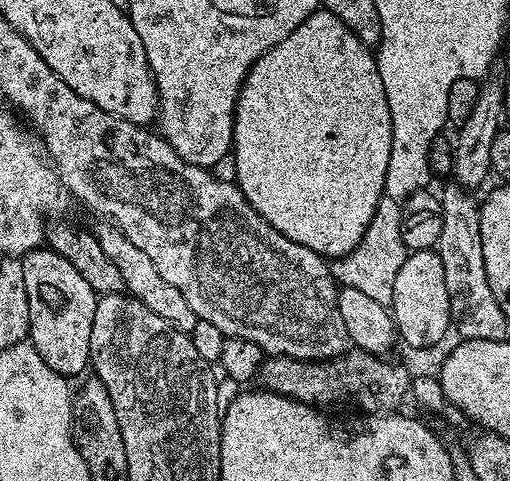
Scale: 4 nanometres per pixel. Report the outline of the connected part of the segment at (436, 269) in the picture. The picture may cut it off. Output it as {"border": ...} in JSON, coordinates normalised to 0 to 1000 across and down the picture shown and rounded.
{"border":[[[814,518],[798,524],[792,555],[784,555],[776,580],[765,586],[763,640],[773,653],[773,674],[780,686],[782,703],[790,711],[796,707],[812,726],[843,726],[873,705],[875,690],[884,690],[886,669],[871,557],[863,543],[863,530],[851,518]]]}

